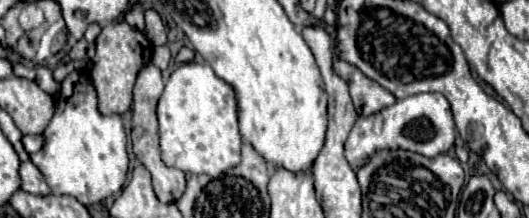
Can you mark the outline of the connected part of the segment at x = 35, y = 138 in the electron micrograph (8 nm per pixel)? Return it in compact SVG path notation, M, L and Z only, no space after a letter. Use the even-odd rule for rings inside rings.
M24 135L22 137L22 145L24 145L26 153L36 153L38 149L42 149L44 137L42 135Z

